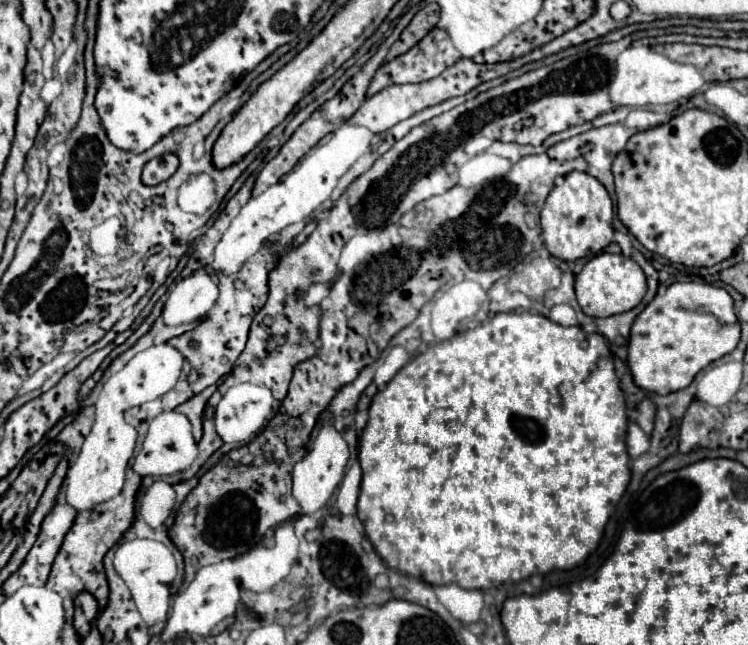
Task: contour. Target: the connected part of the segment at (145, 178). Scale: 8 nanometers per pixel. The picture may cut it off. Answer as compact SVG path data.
M164 154L158 158L152 158L144 170L142 170L142 182L146 186L156 186L164 180L168 180L178 168L178 158L174 154Z

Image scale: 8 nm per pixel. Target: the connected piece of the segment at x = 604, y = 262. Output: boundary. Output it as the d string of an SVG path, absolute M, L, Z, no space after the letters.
M600 252L586 262L582 272L576 276L576 298L584 314L592 318L614 316L632 310L640 304L646 294L646 276L642 268L622 254L608 254Z

